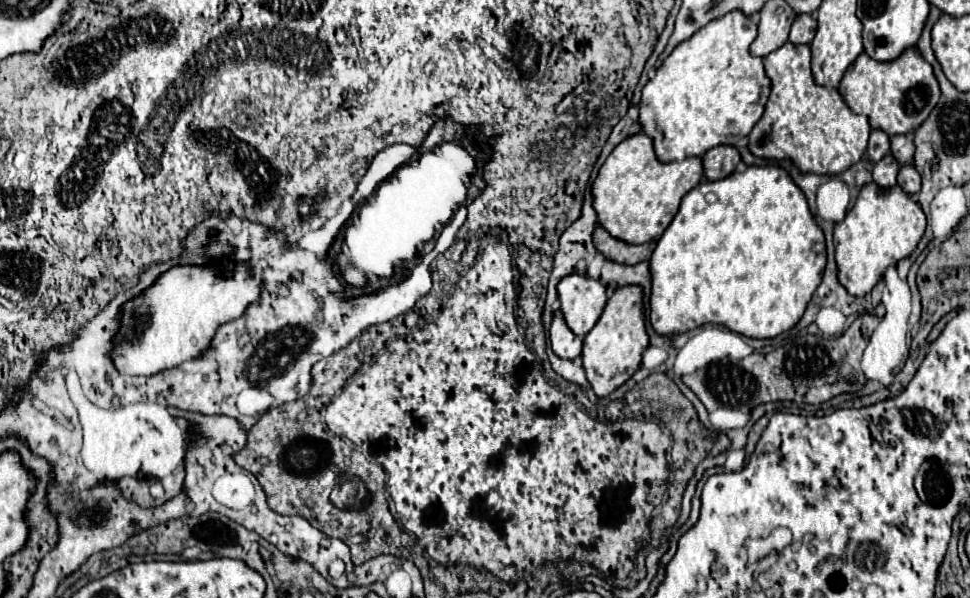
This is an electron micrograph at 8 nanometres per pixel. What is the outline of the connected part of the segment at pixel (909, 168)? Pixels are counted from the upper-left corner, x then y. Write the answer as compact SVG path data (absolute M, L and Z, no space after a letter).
M907 163L901 167L897 181L903 187L903 191L907 191L911 197L915 197L921 191L921 175L917 173L913 163Z

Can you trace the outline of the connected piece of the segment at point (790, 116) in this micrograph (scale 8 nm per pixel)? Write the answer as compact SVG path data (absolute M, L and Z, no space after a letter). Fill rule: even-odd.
M787 41L783 47L763 57L763 61L767 77L771 79L771 95L765 105L763 117L749 133L751 153L765 159L793 159L793 163L803 173L819 173L819 175L839 175L845 169L857 165L867 151L867 141L871 133L869 119L865 115L853 113L845 103L843 95L839 93L839 89L815 83L811 73L811 47Z

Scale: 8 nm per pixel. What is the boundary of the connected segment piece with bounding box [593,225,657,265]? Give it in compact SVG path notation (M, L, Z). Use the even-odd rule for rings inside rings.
M597 225L595 233L593 233L593 243L607 259L613 259L617 263L629 263L629 265L651 259L655 245L657 245L657 241L647 241L641 245L625 243L621 239L609 235L609 231L605 231L601 225Z

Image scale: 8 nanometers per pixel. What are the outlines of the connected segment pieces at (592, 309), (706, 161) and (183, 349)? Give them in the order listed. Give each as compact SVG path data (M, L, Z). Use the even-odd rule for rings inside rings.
M575 273L561 279L557 293L567 325L575 335L585 337L607 305L607 285L599 279Z
M719 145L703 155L703 169L707 179L723 179L723 175L735 171L739 161L741 155L733 145Z
M217 265L169 269L151 289L125 303L121 331L115 337L117 347L111 353L115 367L125 375L155 375L199 357L217 327L239 317L247 305L259 299L259 291L247 265L237 265L231 279L219 275Z

